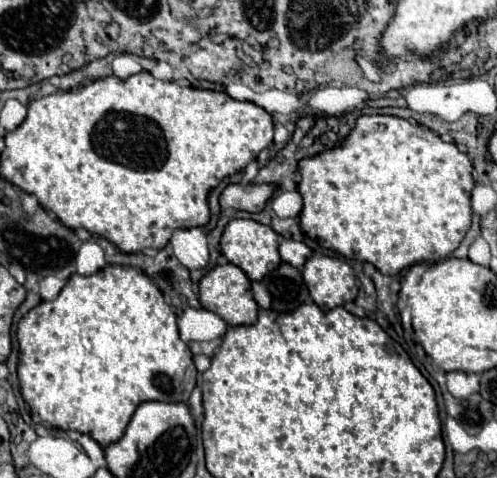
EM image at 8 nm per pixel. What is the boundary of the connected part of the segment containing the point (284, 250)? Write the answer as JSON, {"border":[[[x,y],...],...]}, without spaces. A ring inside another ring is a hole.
{"border":[[[294,239],[280,241],[280,257],[292,267],[302,267],[310,255],[312,251],[302,241],[294,241]]]}

